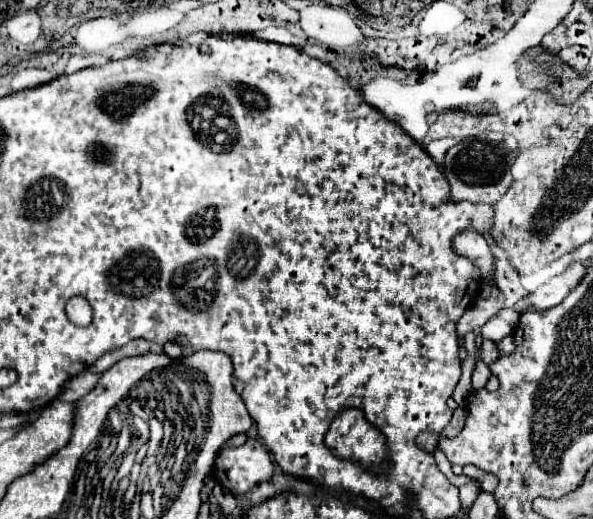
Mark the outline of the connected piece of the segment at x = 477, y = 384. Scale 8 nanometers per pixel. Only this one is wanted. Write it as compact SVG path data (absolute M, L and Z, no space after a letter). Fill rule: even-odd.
M477 360L477 366L473 370L473 390L479 390L487 384L487 380L491 378L491 370L483 360Z

